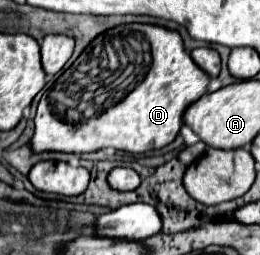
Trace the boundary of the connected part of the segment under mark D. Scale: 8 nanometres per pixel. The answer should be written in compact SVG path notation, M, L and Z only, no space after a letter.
M130 23L130 25L120 25L110 29L108 33L98 35L84 51L82 55L72 63L72 67L68 67L54 83L50 89L44 91L40 103L38 103L38 113L34 117L34 137L30 139L30 149L32 153L46 153L46 151L58 151L58 153L90 153L90 151L98 151L98 149L106 149L106 147L114 147L118 151L128 151L128 153L148 153L154 149L162 149L166 145L170 145L176 135L180 133L182 127L182 115L188 109L188 105L192 105L194 101L198 101L202 95L208 93L208 85L210 85L210 77L192 61L192 57L186 53L182 39L176 31L168 31L164 27L158 25L144 25L144 23Z

